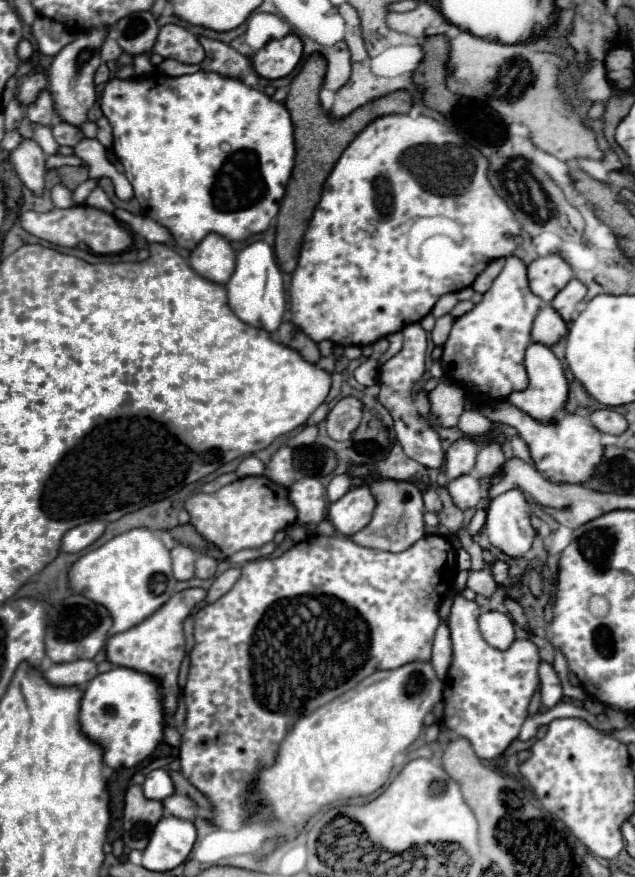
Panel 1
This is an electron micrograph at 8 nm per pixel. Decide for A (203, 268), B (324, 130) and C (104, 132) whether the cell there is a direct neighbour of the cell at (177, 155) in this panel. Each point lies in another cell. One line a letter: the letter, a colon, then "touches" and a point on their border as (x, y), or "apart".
A: touches (206, 235)
B: touches (294, 147)
C: touches (111, 130)

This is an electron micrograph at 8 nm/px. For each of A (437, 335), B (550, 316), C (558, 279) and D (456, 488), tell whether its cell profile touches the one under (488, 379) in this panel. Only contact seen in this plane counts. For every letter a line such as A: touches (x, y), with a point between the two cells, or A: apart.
A: touches (448, 333)
B: touches (533, 321)
C: touches (530, 287)
D: apart

